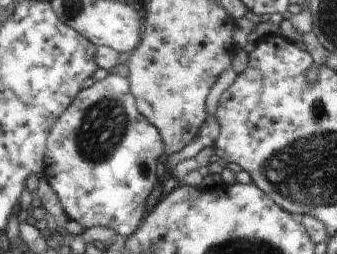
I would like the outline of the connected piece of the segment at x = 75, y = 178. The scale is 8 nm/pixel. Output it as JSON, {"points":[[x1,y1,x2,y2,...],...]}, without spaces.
{"points":[[109,75,96,81,76,96,72,106,56,127,48,142,45,175,57,191,72,221,125,221,125,227,135,227,143,219,147,197,157,184,157,159,165,151,162,137,148,119,139,111,129,80]]}

